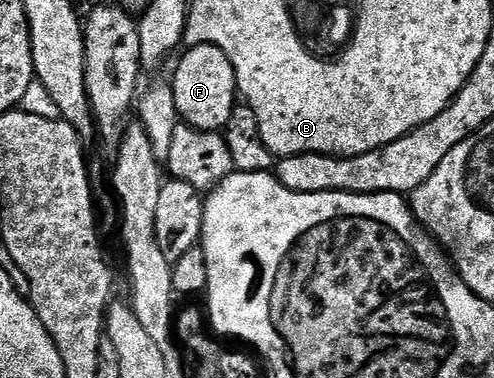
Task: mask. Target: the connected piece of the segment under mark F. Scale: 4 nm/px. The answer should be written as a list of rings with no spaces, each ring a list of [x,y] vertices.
[[[191,45],[185,51],[174,69],[172,82],[178,116],[194,129],[221,131],[240,97],[232,63],[215,45]]]

